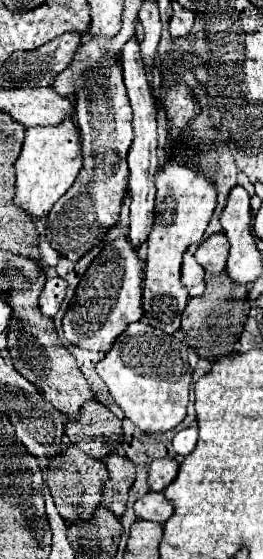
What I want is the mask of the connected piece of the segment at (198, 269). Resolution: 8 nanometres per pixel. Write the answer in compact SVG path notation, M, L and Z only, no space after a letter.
M186 250L186 252L184 252L182 282L184 282L190 298L202 296L202 292L204 292L204 268L194 260L192 250Z

